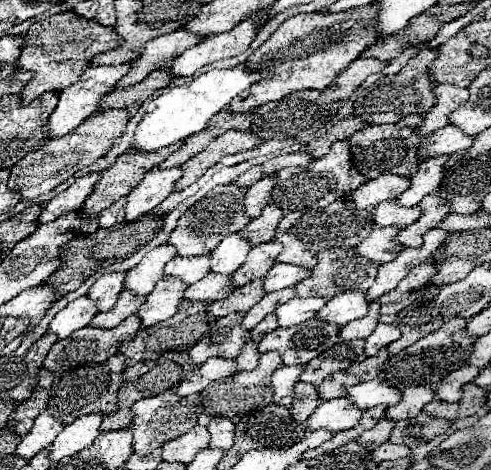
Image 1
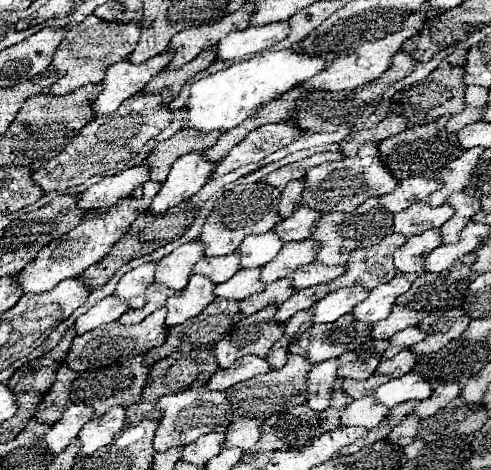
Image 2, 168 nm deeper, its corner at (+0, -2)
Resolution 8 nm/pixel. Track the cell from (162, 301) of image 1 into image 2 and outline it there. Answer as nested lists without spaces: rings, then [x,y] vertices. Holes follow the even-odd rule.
[[[194,274],[188,286],[182,290],[182,296],[172,296],[166,302],[168,316],[166,326],[176,326],[186,322],[188,318],[198,316],[210,302],[214,302],[214,282],[206,276]]]

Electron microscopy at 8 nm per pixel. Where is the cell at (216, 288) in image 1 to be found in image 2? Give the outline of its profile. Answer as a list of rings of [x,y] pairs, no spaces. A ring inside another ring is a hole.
[[[244,268],[234,274],[228,282],[216,286],[216,296],[228,300],[244,300],[252,294],[262,292],[266,286],[260,282],[260,268]]]

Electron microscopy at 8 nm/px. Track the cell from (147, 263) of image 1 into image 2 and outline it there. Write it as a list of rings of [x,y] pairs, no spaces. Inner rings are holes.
[[[188,242],[182,244],[180,248],[176,248],[172,254],[168,254],[166,258],[162,258],[158,262],[158,276],[156,282],[166,284],[174,290],[182,290],[186,288],[186,282],[192,276],[192,268],[194,264],[204,256],[204,246],[202,242]]]

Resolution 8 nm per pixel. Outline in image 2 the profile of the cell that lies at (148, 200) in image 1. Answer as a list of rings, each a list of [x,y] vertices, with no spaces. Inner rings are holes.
[[[190,152],[178,158],[168,174],[168,180],[162,182],[162,190],[150,204],[152,212],[166,212],[176,204],[194,196],[212,176],[214,162],[210,162],[202,152]]]

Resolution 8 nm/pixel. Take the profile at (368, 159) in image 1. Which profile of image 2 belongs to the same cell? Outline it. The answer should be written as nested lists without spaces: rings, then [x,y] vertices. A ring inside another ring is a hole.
[[[442,116],[440,120],[424,126],[412,126],[402,134],[390,136],[380,142],[380,154],[396,178],[410,178],[410,176],[424,176],[424,178],[438,178],[438,174],[446,168],[446,162],[458,158],[464,150],[458,146],[456,134],[446,130],[446,122],[450,116]]]

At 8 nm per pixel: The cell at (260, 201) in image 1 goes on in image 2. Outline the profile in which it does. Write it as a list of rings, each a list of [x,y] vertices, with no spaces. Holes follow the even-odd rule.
[[[296,180],[296,182],[286,184],[286,188],[284,188],[282,196],[280,196],[280,206],[278,206],[278,210],[280,210],[280,214],[284,218],[294,214],[294,210],[302,204],[302,190],[304,190],[304,186],[306,186],[304,180]]]

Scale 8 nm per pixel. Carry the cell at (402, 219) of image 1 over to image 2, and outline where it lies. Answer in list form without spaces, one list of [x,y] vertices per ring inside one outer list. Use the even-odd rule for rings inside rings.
[[[416,202],[408,210],[394,214],[394,230],[404,236],[416,236],[430,228],[440,228],[446,220],[454,216],[452,206],[432,208],[428,202]]]

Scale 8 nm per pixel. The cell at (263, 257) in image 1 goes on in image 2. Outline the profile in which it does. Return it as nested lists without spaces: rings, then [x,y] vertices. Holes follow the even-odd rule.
[[[314,240],[288,242],[272,262],[262,266],[262,278],[260,280],[264,284],[270,284],[274,280],[290,276],[298,266],[312,264],[316,260],[318,246],[320,246],[320,242],[314,242]]]

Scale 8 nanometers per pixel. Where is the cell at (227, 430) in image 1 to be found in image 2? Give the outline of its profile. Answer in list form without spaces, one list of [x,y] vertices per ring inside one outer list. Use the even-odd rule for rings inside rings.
[[[240,418],[226,428],[224,448],[242,448],[250,450],[260,440],[260,422],[254,418]]]

